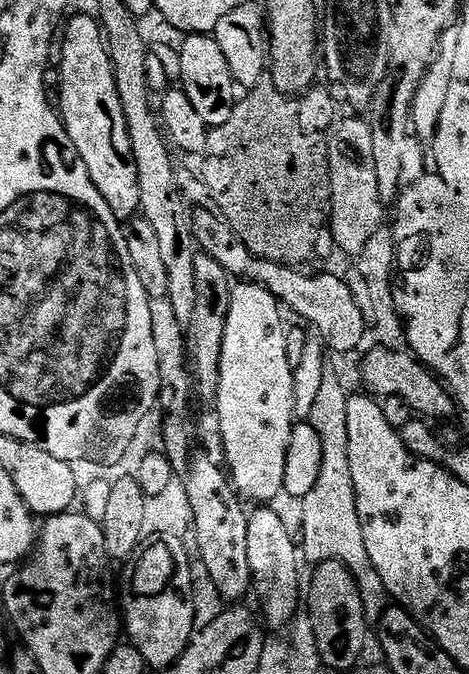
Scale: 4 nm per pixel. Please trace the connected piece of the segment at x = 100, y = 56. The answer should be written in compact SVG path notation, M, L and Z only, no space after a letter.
M95 15L76 16L68 25L66 24L62 28L64 45L61 48L59 45L58 48L58 56L60 52L60 104L58 100L58 112L64 121L64 128L68 132L68 137L76 144L82 162L86 162L88 173L98 190L98 194L102 194L102 198L106 198L106 202L117 220L128 222L140 212L138 170L135 168L136 159L132 153L132 143L126 126L126 118L118 98L118 86L114 82L106 41L102 35L99 19Z

